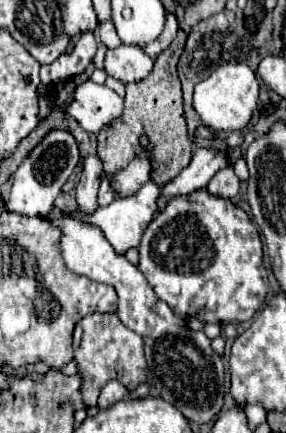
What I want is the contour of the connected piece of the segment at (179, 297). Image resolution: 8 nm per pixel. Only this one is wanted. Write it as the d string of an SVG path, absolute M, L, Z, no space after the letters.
M207 189L173 197L173 201L155 215L139 245L139 269L157 297L179 317L199 317L205 323L249 321L267 295L267 269L263 265L263 245L255 223L241 207L231 203L231 199L211 195Z

